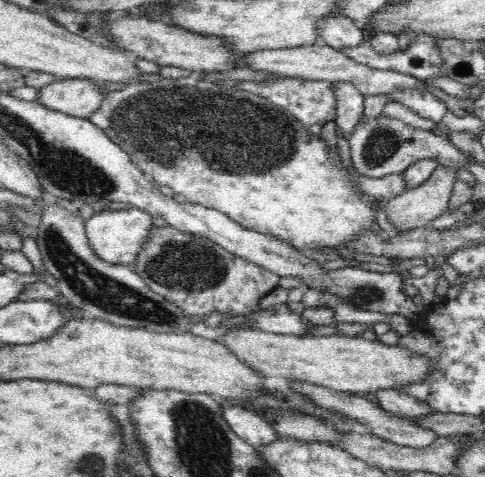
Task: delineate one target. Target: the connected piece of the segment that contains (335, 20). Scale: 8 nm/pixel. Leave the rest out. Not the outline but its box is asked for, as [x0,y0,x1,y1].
[316,14,363,50]

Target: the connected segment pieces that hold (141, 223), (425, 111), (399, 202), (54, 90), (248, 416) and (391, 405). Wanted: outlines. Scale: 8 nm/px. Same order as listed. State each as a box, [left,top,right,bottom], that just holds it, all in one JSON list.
[[85,206,154,265],[392,87,447,123],[384,165,457,232],[37,78,106,119],[223,406,279,447],[370,388,436,417]]

